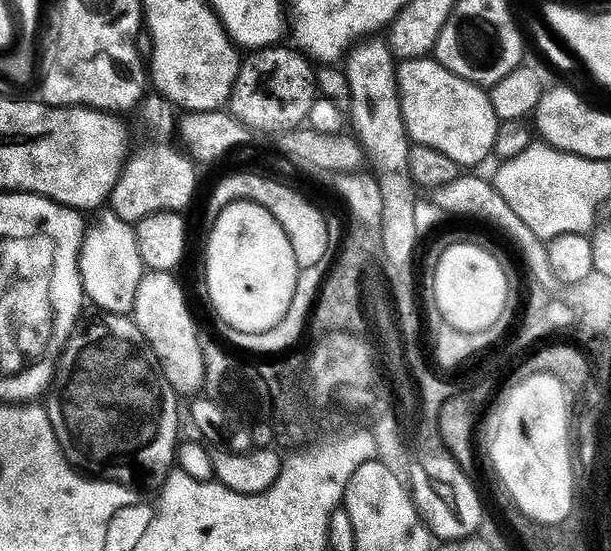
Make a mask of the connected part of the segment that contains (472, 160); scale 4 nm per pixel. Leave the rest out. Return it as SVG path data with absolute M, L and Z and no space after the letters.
M435 59L400 61L398 80L402 115L415 144L442 151L462 167L480 165L493 156L502 122L496 116L491 96L481 86L471 85Z

